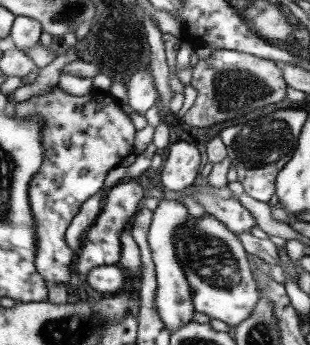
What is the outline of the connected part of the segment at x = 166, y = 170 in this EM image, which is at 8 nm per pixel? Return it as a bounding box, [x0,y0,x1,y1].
[161,141,201,191]

